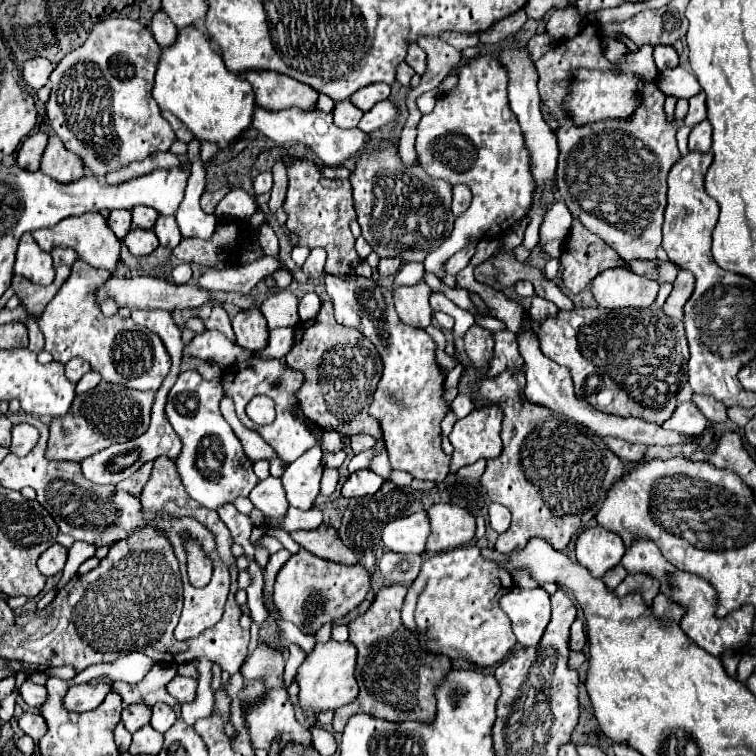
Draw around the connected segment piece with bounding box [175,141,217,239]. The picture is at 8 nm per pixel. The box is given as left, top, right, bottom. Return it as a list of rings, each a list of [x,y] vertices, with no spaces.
[[[199,141],[189,143],[187,155],[193,159],[193,169],[191,169],[191,179],[185,189],[185,197],[175,211],[175,221],[179,225],[179,231],[183,237],[199,237],[199,239],[209,239],[215,231],[217,217],[203,213],[199,204],[199,199],[205,189],[205,169],[199,163]]]

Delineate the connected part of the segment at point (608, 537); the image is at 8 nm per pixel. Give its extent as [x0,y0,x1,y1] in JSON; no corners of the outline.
[575,525,625,577]

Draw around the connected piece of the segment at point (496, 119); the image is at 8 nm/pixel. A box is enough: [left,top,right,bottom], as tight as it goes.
[417,55,533,281]

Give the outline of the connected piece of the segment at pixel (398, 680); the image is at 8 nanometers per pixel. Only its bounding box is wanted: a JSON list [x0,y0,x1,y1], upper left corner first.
[333,585,451,733]

